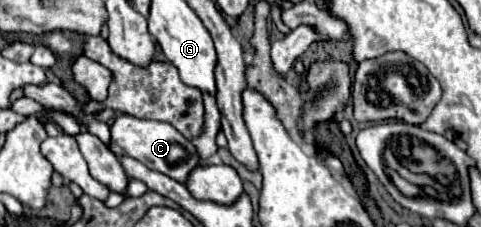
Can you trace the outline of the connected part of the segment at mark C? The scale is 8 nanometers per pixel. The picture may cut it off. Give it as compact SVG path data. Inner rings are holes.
M117 115L115 121L111 123L109 149L117 157L133 157L143 165L147 165L149 169L159 171L181 183L185 183L189 171L201 163L193 143L187 141L173 125L163 121L153 121L153 119L137 119L131 115Z

